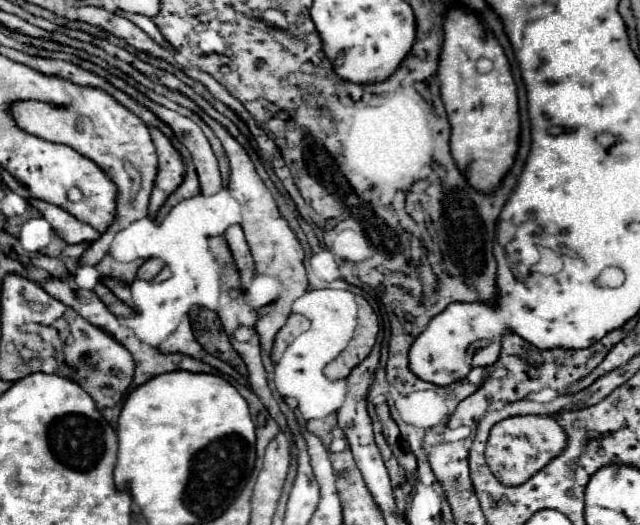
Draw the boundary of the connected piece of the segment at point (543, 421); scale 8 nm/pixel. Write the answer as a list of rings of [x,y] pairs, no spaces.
[[[519,415],[519,417],[509,417],[497,423],[491,429],[489,441],[487,441],[487,465],[491,473],[499,479],[499,483],[507,487],[515,487],[519,483],[525,483],[531,479],[539,469],[547,465],[553,457],[557,457],[563,447],[565,447],[565,431],[557,425],[555,419],[547,417],[535,417],[535,415]]]

